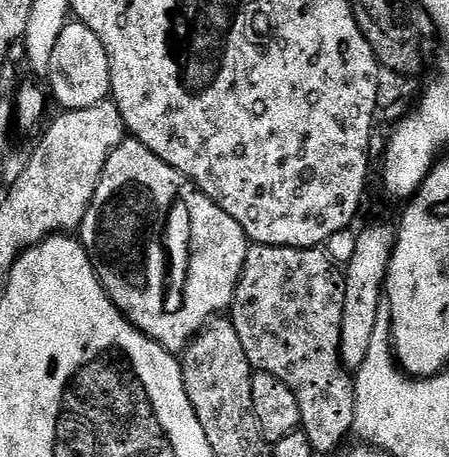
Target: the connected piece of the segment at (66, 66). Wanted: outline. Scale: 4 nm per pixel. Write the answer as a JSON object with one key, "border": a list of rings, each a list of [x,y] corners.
{"border":[[[69,22],[66,23],[65,29],[61,31],[59,34],[59,38],[55,42],[55,50],[51,54],[51,58],[47,62],[47,68],[49,68],[49,88],[48,91],[51,93],[53,91],[53,96],[55,99],[58,100],[59,103],[62,105],[60,106],[62,109],[68,110],[68,111],[79,111],[83,110],[84,108],[87,107],[94,107],[97,104],[101,104],[107,100],[107,97],[110,95],[109,91],[109,56],[106,55],[105,53],[105,48],[101,45],[99,40],[95,38],[93,32],[87,30],[85,24],[80,23],[80,22]]]}

